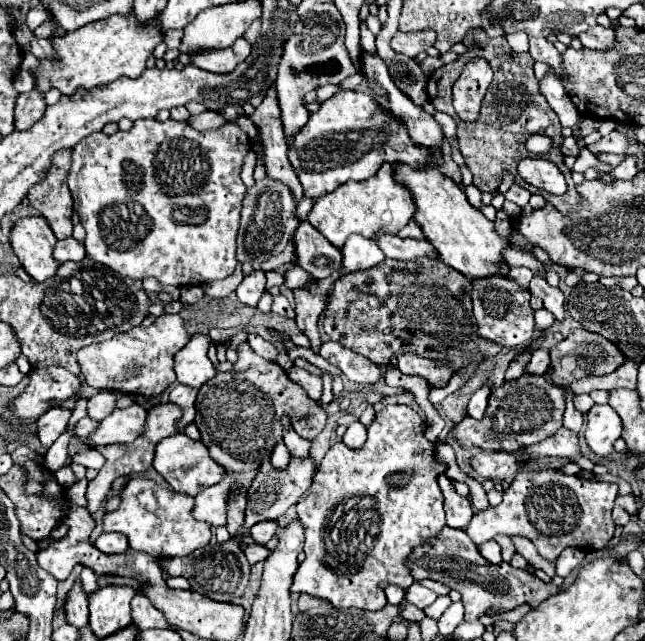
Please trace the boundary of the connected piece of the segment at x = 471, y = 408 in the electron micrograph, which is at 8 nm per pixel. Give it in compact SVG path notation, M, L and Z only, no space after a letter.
M483 386L481 390L477 390L477 392L471 396L471 400L469 400L469 404L467 404L467 414L469 414L471 418L475 418L475 420L481 420L481 418L483 418L485 408L487 408L487 398L489 398L489 394L491 394L491 390L489 390L487 386Z

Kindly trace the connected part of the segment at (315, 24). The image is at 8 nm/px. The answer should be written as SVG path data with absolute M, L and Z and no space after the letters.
M333 2L315 4L295 24L295 32L285 42L281 64L277 68L277 80L275 80L287 140L291 140L291 134L301 130L309 120L309 112L303 106L303 96L307 92L315 90L317 86L339 84L347 76L355 74L355 68L349 60L343 42L345 42L345 24Z

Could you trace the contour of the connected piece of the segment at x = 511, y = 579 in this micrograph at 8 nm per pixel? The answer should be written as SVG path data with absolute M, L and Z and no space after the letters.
M445 526L437 534L437 540L429 540L429 544L421 544L421 548L413 548L413 556L409 556L409 572L417 582L429 578L457 590L463 596L465 620L479 620L487 610L505 612L521 604L529 604L531 608L537 608L549 596L565 590L555 584L541 582L529 570L511 568L507 562L489 564L477 552L477 546L469 540L469 536L463 530L455 530L449 526Z

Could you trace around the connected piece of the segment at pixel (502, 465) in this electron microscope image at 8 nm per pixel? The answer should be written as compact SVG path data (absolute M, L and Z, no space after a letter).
M477 452L469 458L473 472L483 480L513 480L519 470L519 458L509 452Z

